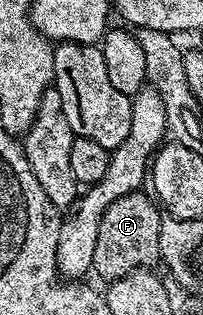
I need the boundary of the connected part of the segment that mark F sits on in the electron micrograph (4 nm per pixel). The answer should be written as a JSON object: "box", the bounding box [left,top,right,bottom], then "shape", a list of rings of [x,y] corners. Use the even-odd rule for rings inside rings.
{"box":[93,191,161,283],"shape":[[[136,191],[117,198],[105,211],[101,219],[101,227],[97,231],[97,251],[93,251],[93,269],[104,277],[104,282],[110,283],[133,272],[134,269],[154,266],[154,261],[160,260],[159,256],[159,232],[161,231],[161,219],[159,218],[159,206],[146,192]]]}

